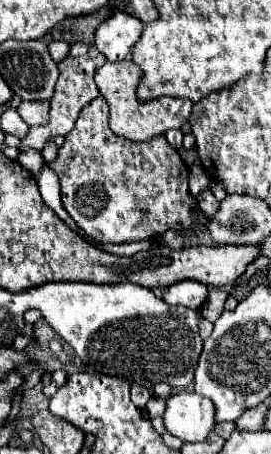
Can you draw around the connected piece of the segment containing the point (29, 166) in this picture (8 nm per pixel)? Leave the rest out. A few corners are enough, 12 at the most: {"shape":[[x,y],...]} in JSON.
{"shape":[[40,150],[22,152],[18,162],[34,176],[44,164]]}

